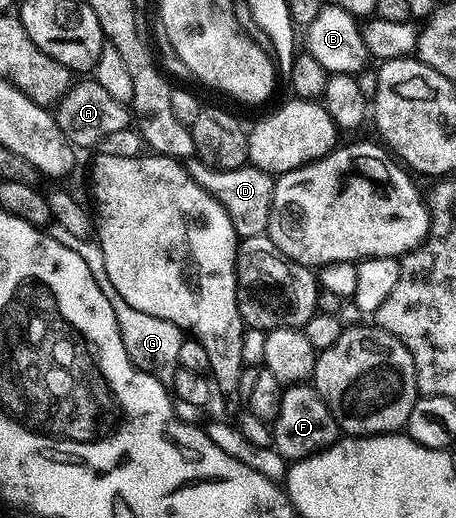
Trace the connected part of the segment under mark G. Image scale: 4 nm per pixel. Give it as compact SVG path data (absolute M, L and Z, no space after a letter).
M56 223L50 226L49 234L55 241L77 253L85 265L88 266L93 281L96 281L97 285L100 286L101 293L104 294L111 307L113 307L118 331L121 333L122 344L125 345L126 352L129 353L129 357L134 361L136 367L141 368L143 371L157 373L160 372L159 369L163 369L169 364L169 366L172 366L179 358L180 347L185 338L180 327L173 325L172 322L163 321L159 317L152 317L149 313L143 313L135 309L121 297L117 289L114 288L109 273L106 272L104 253L101 252L100 245L96 240L76 237L69 229L65 229L64 226Z

